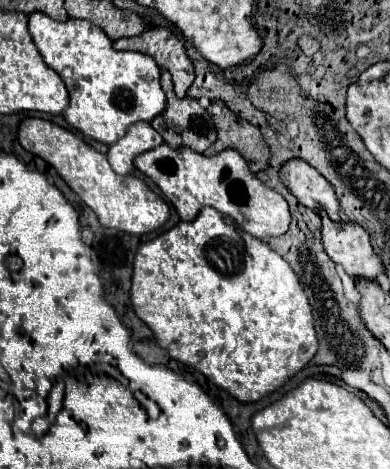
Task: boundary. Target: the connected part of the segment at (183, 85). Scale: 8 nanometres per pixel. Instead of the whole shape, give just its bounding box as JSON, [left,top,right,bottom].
[113,28,193,98]

